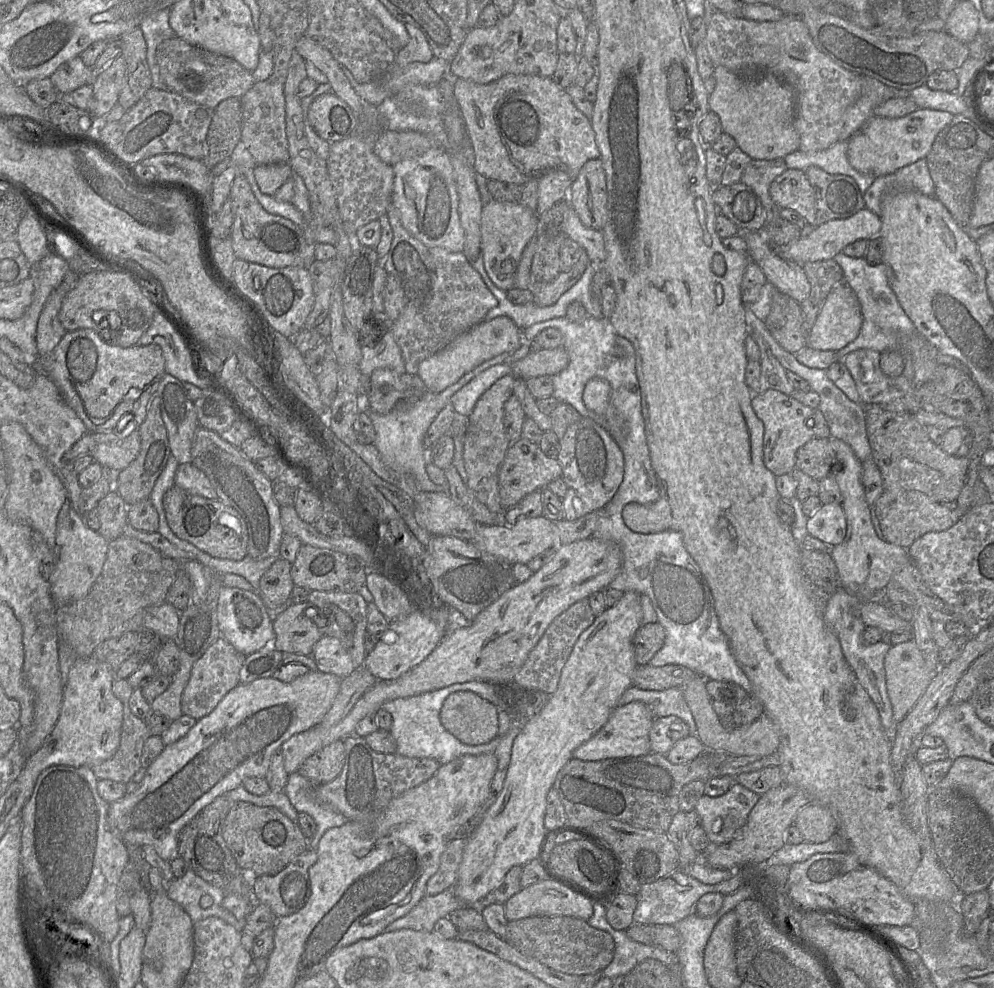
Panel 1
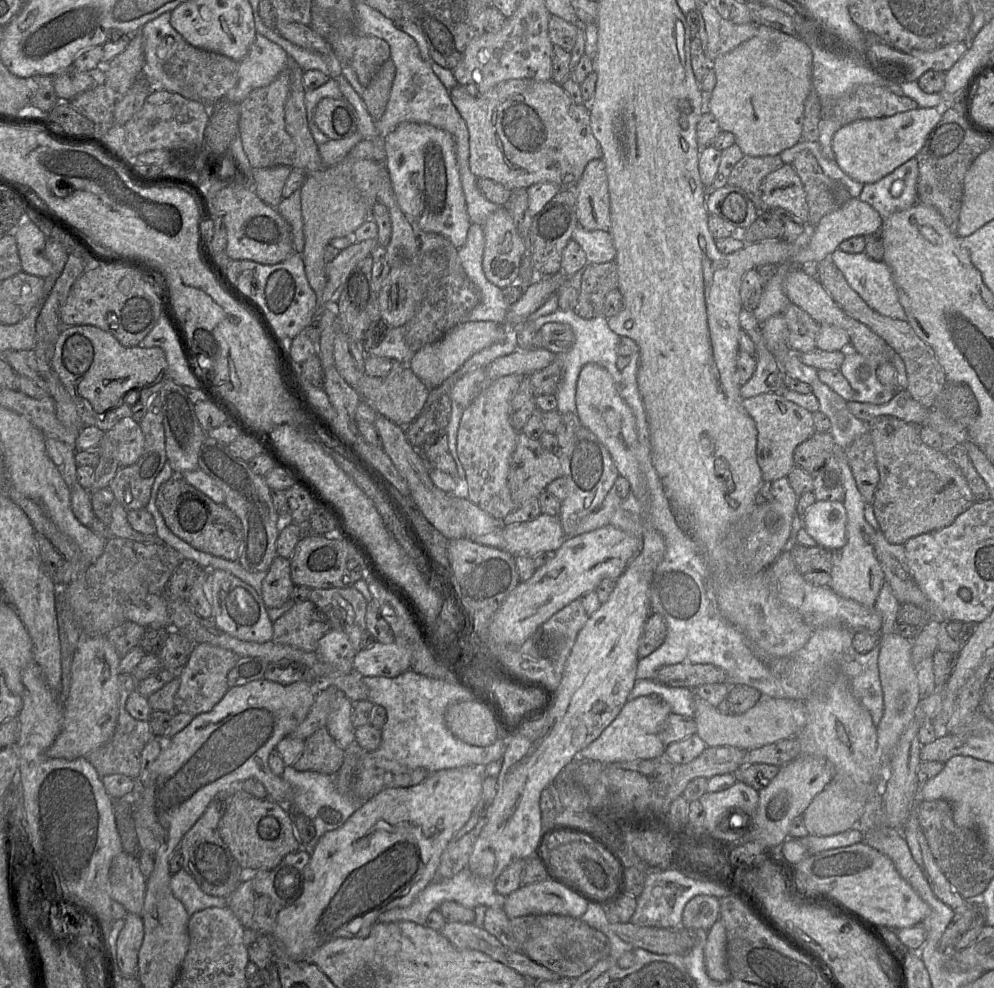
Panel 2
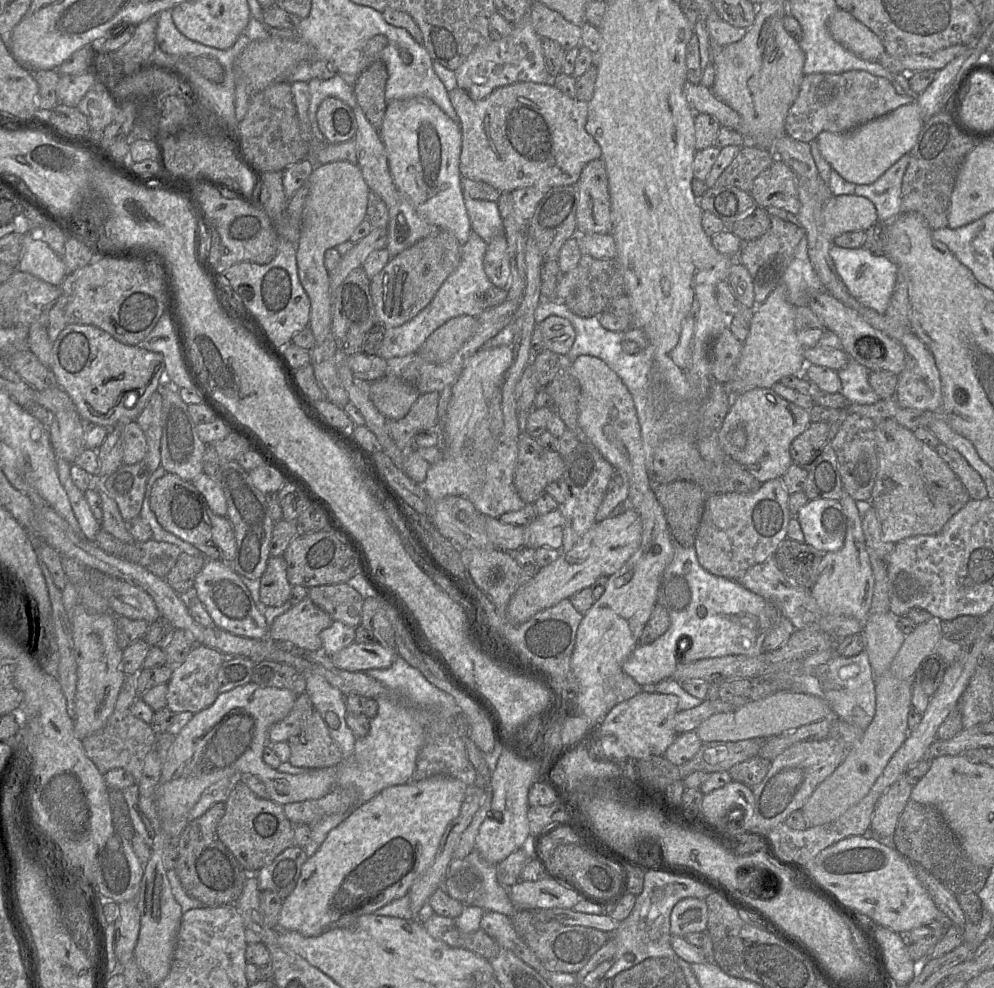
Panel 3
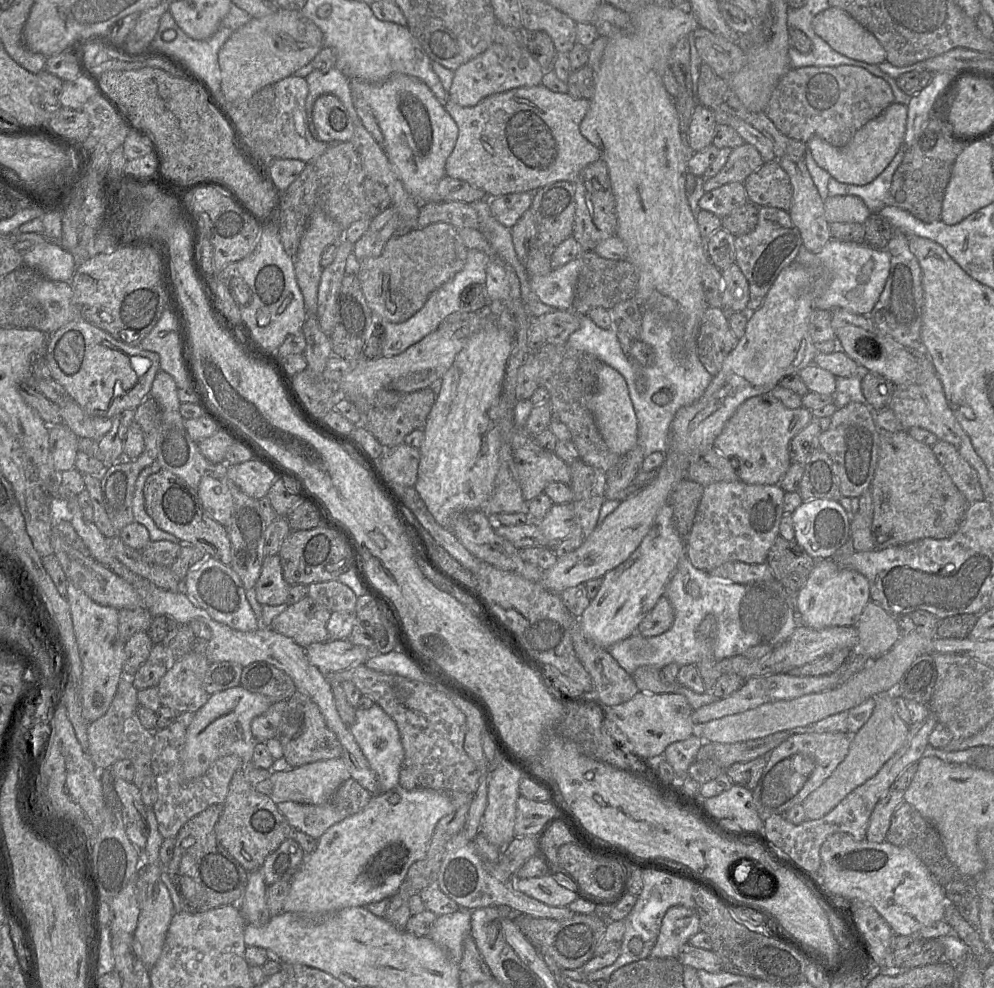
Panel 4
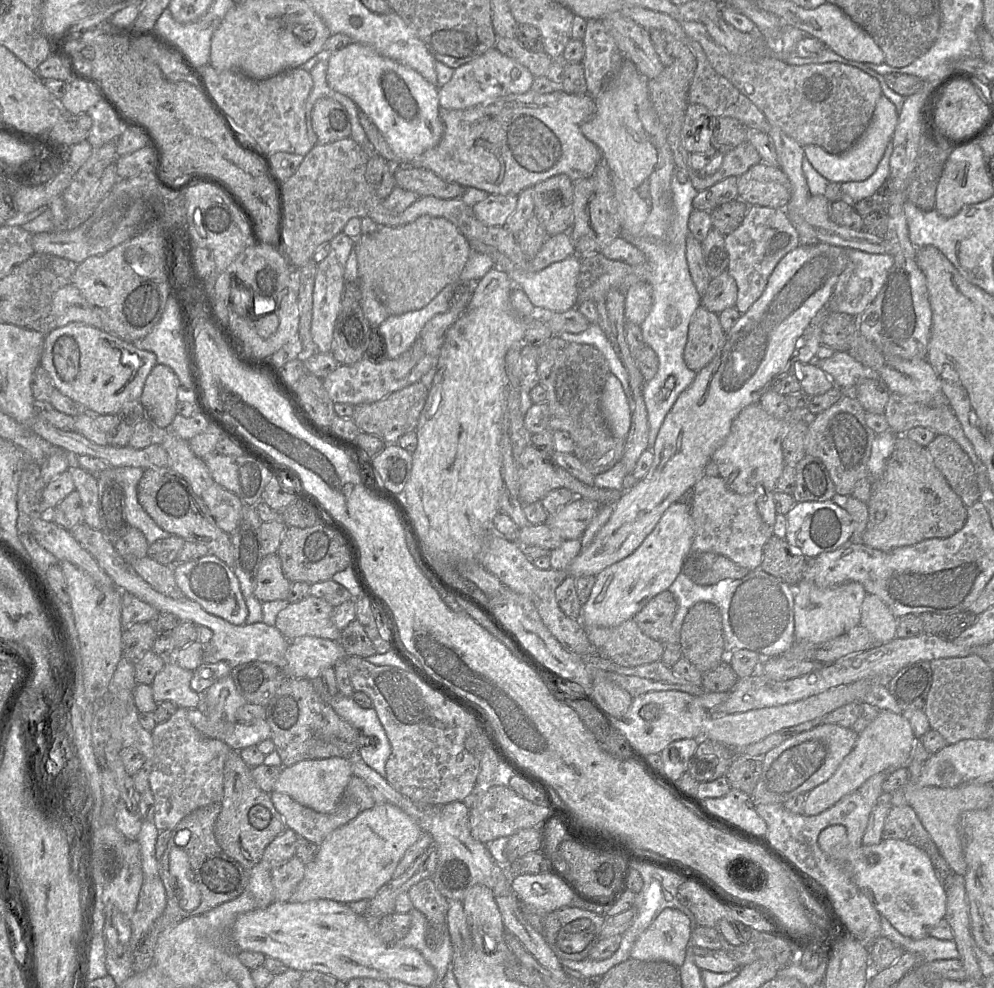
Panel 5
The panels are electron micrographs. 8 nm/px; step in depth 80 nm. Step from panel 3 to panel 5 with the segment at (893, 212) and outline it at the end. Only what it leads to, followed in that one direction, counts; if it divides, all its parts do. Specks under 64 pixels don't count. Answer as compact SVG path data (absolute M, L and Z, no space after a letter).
M890 141L875 172L869 178L863 181L841 183L840 186L842 194L845 196L844 199L849 200L851 203L856 203L873 195L883 186L890 173L889 162L891 154L892 144Z

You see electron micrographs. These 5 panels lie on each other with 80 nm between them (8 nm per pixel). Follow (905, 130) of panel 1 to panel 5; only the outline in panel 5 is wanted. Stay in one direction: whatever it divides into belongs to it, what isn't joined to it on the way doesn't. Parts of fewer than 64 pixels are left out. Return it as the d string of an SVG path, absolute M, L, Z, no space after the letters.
M882 94L866 129L849 149L840 154L831 154L818 145L809 144L803 147L804 157L829 182L844 183L866 180L875 172L881 161L892 139L897 121L898 111L895 105Z

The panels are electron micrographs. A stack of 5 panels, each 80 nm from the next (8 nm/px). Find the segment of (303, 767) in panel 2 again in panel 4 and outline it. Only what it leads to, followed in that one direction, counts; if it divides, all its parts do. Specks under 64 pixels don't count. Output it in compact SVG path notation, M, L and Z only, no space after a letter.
M299 690L289 697L283 712L276 738L280 741L287 763L296 768L305 764L335 759L342 756L342 746L328 728L318 705Z

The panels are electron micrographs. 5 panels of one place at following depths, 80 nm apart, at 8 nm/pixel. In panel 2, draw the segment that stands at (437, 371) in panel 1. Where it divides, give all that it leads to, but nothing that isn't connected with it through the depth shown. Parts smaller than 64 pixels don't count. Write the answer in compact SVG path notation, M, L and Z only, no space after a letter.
M466 321L452 330L435 343L428 344L417 351L409 365L416 376L429 388L441 385L455 373L470 357L490 347L503 342L508 336L506 325L493 321Z

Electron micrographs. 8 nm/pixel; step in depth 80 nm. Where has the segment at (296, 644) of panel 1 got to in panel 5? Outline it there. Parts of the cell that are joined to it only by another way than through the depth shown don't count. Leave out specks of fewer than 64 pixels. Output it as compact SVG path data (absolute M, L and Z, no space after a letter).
M310 595L282 609L274 626L289 641L302 636L338 641L341 631L332 621L332 610L324 599Z

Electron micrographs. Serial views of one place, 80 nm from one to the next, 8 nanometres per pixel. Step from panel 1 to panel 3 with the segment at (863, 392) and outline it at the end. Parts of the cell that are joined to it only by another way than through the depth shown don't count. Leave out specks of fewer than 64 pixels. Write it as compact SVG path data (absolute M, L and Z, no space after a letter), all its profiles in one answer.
M854 360L849 362L838 372L841 381L842 394L850 404L869 405L880 400L868 382L870 370Z

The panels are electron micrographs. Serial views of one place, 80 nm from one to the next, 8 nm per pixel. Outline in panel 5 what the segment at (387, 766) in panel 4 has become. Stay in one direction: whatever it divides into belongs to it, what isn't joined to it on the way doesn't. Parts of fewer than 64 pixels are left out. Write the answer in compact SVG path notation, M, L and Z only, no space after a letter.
M320 677L309 680L335 712L359 731L359 754L365 763L386 777L386 762L391 755L391 744L375 709L362 708L352 697L340 692L336 695L329 694Z

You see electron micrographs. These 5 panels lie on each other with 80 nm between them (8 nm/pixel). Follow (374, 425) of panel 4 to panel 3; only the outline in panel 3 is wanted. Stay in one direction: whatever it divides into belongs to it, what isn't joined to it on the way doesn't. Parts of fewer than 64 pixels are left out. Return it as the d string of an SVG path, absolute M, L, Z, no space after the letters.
M436 392L422 393L404 418L387 420L389 433L399 449L411 449L417 433L439 427L439 399Z

